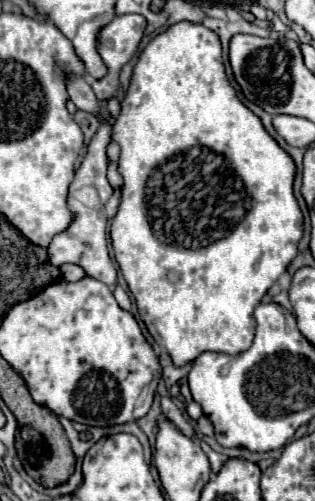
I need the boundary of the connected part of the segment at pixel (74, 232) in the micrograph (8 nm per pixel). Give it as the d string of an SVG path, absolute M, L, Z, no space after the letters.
M100 122L100 130L96 132L96 136L92 138L90 146L88 146L88 154L82 160L74 182L70 184L70 192L68 192L68 208L72 212L72 224L56 234L48 246L48 260L52 266L60 268L62 264L78 264L84 268L84 272L94 278L100 280L108 286L116 284L116 270L112 266L112 260L108 256L108 248L106 248L106 214L104 214L104 204L108 202L108 198L112 196L112 186L106 180L106 168L108 168L108 160L106 160L106 146L110 142L110 134L112 128L106 122Z

